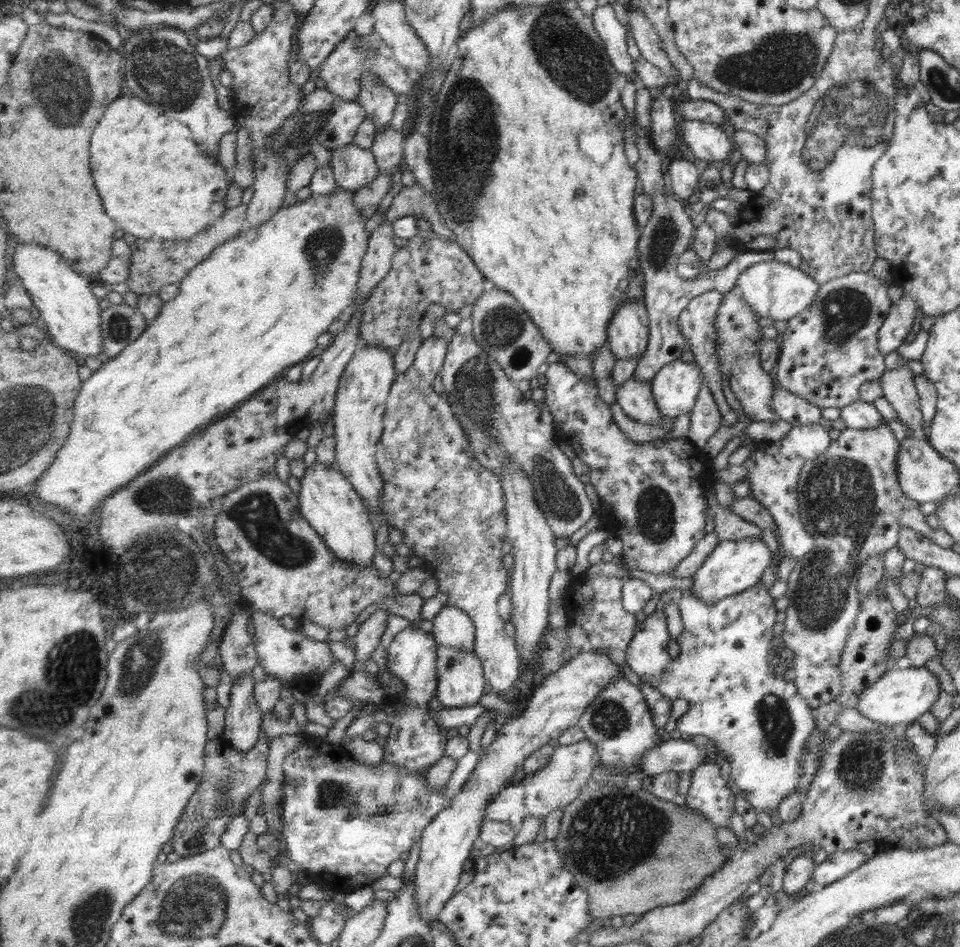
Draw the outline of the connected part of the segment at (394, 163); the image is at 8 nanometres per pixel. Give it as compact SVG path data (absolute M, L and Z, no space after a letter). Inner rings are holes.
M390 125L376 130L376 138L370 147L371 152L376 156L377 164L382 172L393 172L404 164L404 146L406 136L393 130Z

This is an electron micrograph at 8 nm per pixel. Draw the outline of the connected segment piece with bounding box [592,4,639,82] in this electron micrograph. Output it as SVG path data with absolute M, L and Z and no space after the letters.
M606 4L597 6L592 11L596 31L604 40L605 48L609 52L609 59L617 72L625 79L639 81L635 72L633 58L627 52L627 31L624 20L619 16L618 10Z

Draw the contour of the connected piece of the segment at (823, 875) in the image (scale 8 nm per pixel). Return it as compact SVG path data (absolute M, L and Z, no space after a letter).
M857 850L835 851L827 855L823 862L815 865L811 881L816 884L816 887L831 884L834 880L839 880L844 874L854 871L861 863L868 860L866 854Z

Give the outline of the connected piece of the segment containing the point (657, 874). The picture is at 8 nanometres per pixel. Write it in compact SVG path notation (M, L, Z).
M591 779L584 786L578 799L562 811L560 830L556 836L557 848L580 884L589 893L589 912L594 918L644 915L657 907L677 904L690 896L709 878L713 871L731 858L720 850L715 827L709 818L686 805L661 800L651 791L628 790Z

